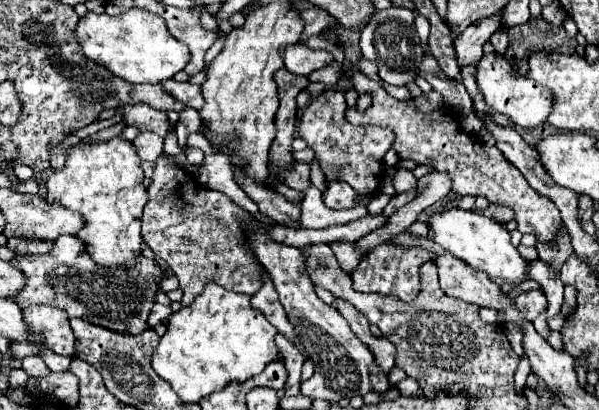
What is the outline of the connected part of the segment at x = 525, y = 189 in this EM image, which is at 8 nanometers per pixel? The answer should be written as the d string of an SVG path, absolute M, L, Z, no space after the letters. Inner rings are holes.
M385 91L373 95L373 105L361 113L357 107L347 109L347 119L353 125L381 125L391 127L395 131L393 149L401 159L413 159L419 165L433 165L437 171L449 173L453 179L455 195L483 195L489 203L507 205L517 215L517 225L521 233L533 233L539 243L551 243L555 235L563 229L559 209L535 189L503 159L503 153L497 147L489 147L481 143L475 135L467 135L463 125L459 123L459 115L449 107L435 109L431 113L421 113L415 109L413 101L397 101L389 97Z

